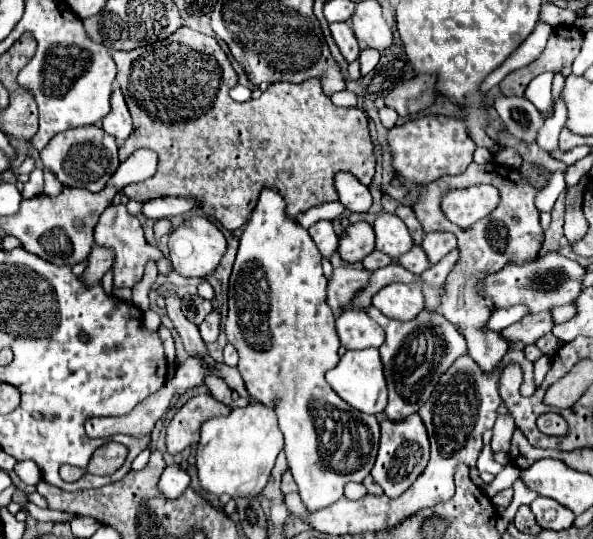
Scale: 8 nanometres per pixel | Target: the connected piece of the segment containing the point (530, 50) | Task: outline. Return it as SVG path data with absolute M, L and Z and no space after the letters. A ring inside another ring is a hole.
M538 21L536 29L530 33L530 37L514 51L514 55L506 61L506 67L508 71L514 71L514 69L520 69L520 67L526 67L530 65L546 47L546 41L552 33L552 25L548 25L546 21Z

